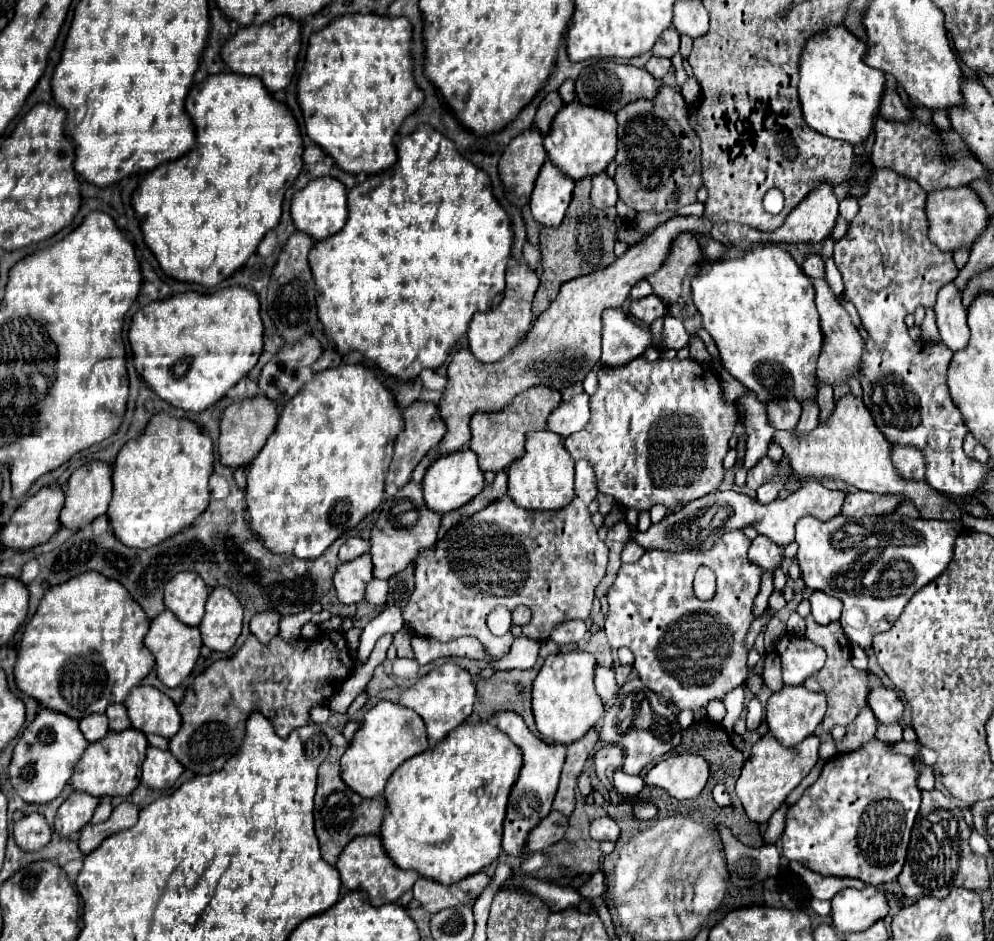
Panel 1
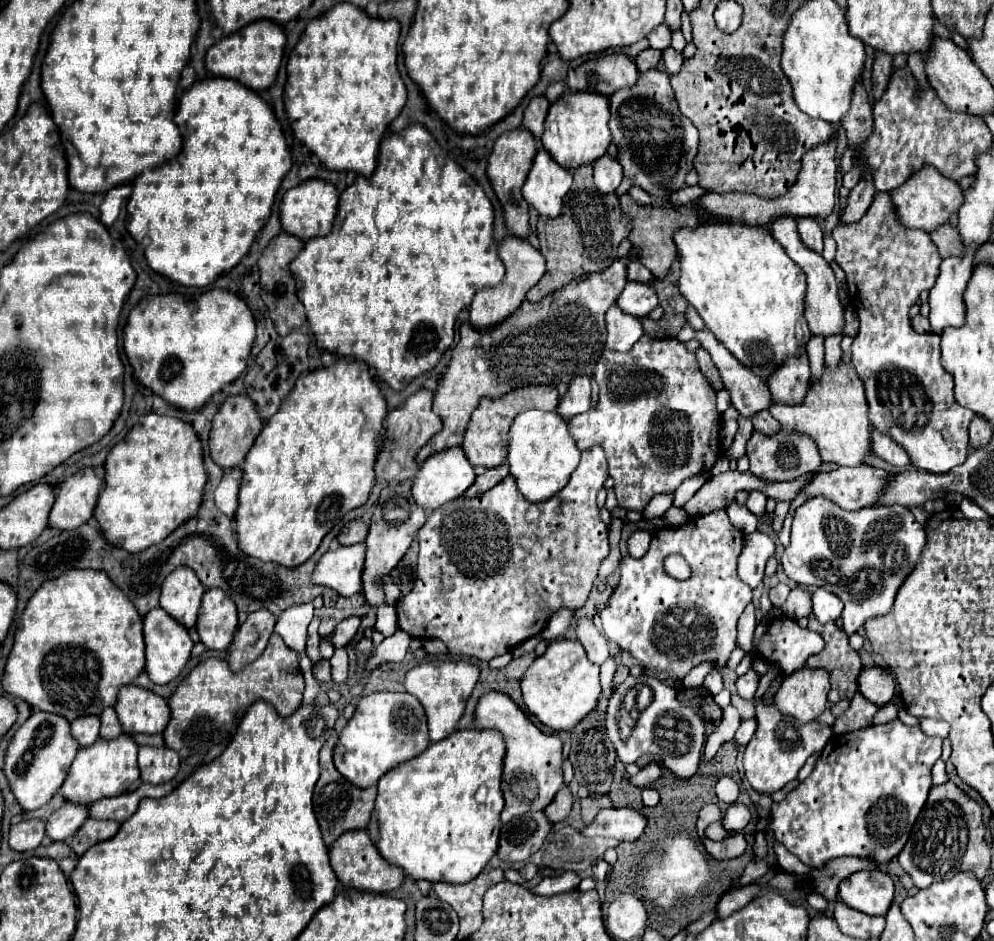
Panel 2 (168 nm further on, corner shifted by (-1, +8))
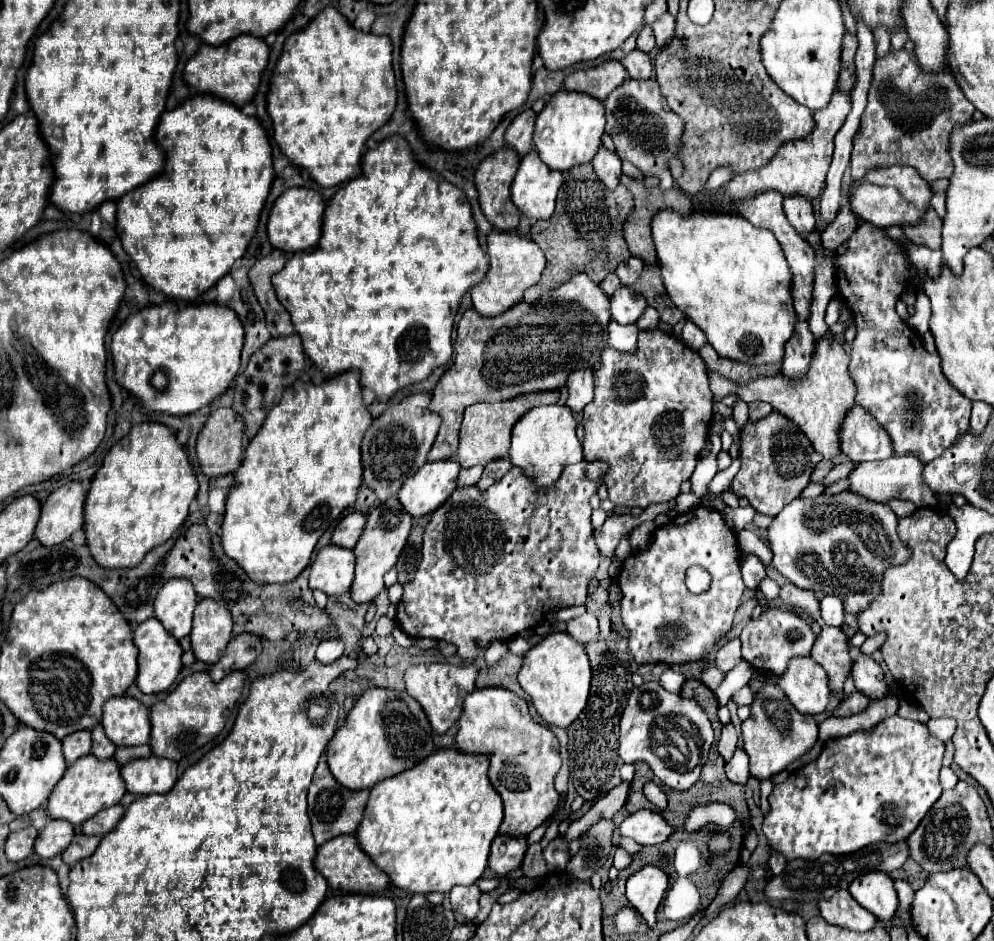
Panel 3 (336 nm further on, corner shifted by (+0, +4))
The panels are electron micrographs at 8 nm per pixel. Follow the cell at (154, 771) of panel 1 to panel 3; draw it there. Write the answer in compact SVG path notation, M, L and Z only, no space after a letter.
M138 758L120 768L126 790L130 794L168 794L176 784L176 762L168 758Z

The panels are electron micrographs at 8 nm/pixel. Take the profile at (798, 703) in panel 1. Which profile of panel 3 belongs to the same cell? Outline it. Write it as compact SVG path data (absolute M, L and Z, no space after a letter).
M810 656L792 658L788 670L780 676L778 686L802 714L820 714L828 704L828 676Z

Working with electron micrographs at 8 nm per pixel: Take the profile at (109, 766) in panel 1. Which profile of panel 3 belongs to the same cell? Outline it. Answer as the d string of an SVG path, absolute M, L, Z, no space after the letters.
M88 754L82 756L80 762L74 762L72 766L66 768L66 774L48 796L46 814L52 820L66 820L72 826L80 826L100 810L118 804L124 794L126 786L124 780L120 778L120 766L116 764L116 760L98 760L92 754Z

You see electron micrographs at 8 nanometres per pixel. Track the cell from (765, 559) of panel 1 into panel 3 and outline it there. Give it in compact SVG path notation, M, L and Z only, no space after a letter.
M744 556L740 562L740 568L742 568L742 578L744 578L746 588L756 590L760 580L766 576L764 564L756 556Z

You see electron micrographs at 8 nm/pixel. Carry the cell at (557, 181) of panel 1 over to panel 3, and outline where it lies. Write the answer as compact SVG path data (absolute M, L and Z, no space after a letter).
M530 150L522 160L512 184L512 202L518 210L534 220L546 220L554 212L556 194L562 186L562 174L548 168L536 150Z

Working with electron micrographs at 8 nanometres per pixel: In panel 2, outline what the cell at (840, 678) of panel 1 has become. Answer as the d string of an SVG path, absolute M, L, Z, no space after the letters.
M813 614L809 617L809 630L815 630L823 636L825 648L807 660L809 668L823 668L831 674L831 692L829 702L835 704L843 698L853 698L859 690L857 678L861 674L861 658L849 646L849 636L835 622L819 624Z

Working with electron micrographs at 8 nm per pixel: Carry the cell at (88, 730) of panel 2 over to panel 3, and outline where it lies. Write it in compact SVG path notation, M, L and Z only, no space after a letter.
M78 730L76 734L70 734L68 738L64 738L62 750L64 750L66 764L72 764L78 758L90 754L90 746L92 746L92 738L90 738L88 730Z

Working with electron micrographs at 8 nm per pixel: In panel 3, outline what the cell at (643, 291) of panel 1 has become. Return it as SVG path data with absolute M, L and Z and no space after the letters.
M630 256L628 260L624 260L624 262L616 268L616 276L620 278L622 284L630 286L630 284L634 284L634 282L640 278L642 270L644 270L644 262L642 262L640 258L636 258L636 256Z

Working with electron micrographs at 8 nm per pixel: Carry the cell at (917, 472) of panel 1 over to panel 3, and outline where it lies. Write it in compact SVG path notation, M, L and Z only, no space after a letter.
M858 404L840 424L840 450L854 462L886 460L894 454L888 432Z

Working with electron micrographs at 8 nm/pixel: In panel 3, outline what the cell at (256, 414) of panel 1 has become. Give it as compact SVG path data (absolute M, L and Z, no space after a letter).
M232 408L212 410L196 438L196 456L200 462L202 474L208 478L230 474L240 466L242 454L244 454L244 422L234 414Z

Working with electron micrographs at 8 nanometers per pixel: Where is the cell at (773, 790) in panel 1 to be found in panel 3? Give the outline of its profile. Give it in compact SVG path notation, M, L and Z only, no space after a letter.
M764 684L750 706L750 718L742 722L744 750L750 758L750 776L768 780L772 774L784 770L790 762L806 754L818 740L818 724L812 716L800 714L778 688L778 684Z

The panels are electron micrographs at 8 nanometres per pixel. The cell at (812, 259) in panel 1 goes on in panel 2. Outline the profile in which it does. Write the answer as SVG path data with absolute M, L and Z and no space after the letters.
M799 218L797 220L797 230L799 230L799 236L801 236L803 244L809 250L813 250L815 254L823 252L823 232L813 218Z

